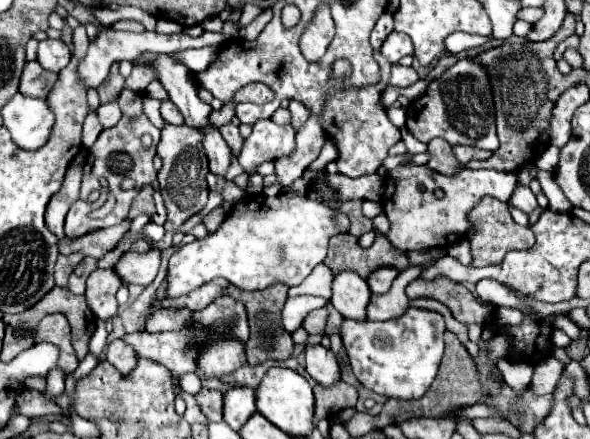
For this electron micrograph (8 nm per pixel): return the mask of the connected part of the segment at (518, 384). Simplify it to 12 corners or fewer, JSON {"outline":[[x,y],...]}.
{"outline":[[498,361],[504,381],[520,397],[530,379],[532,367],[526,363]]}

